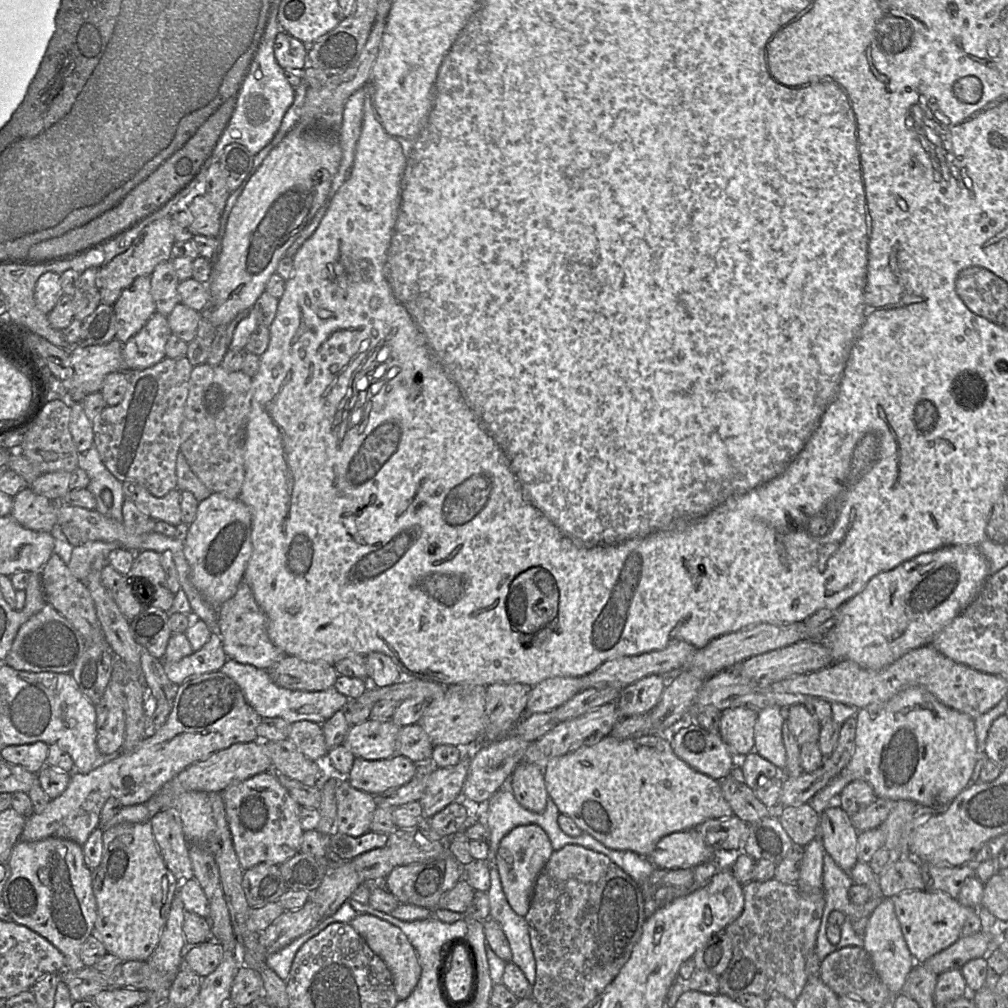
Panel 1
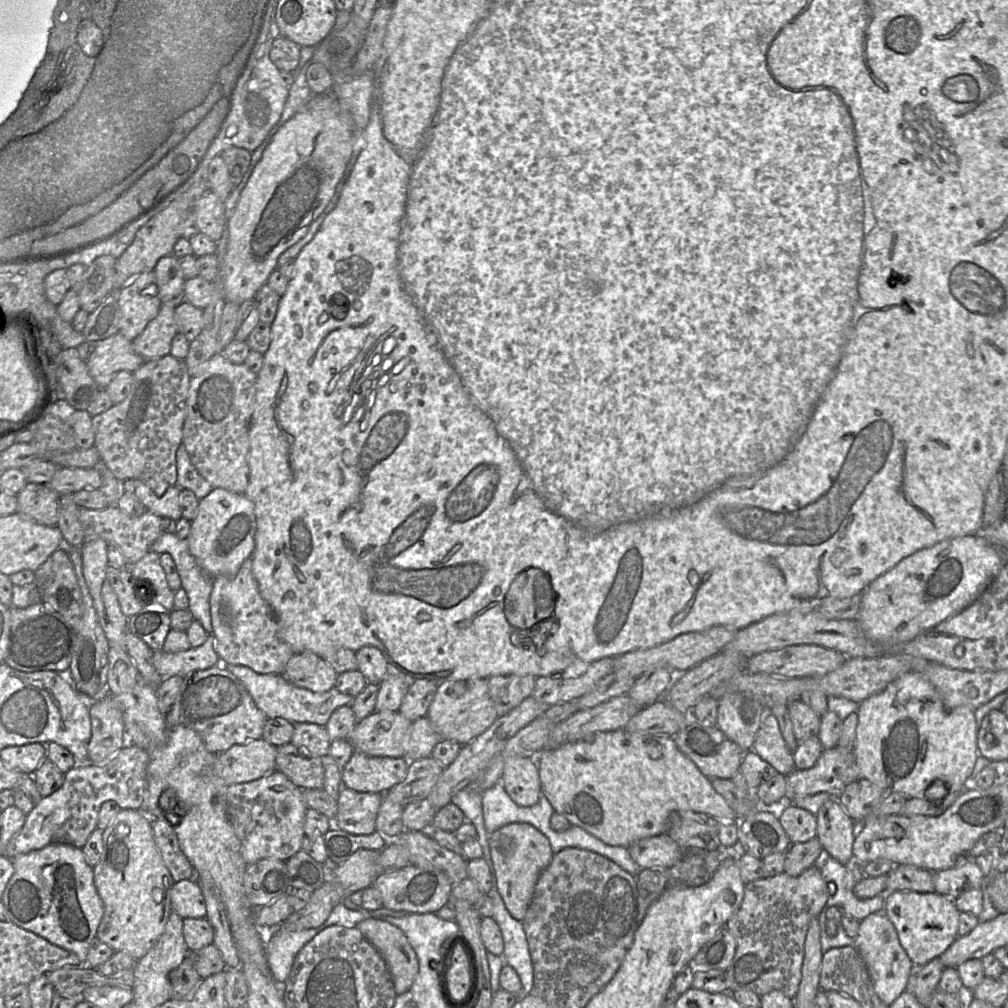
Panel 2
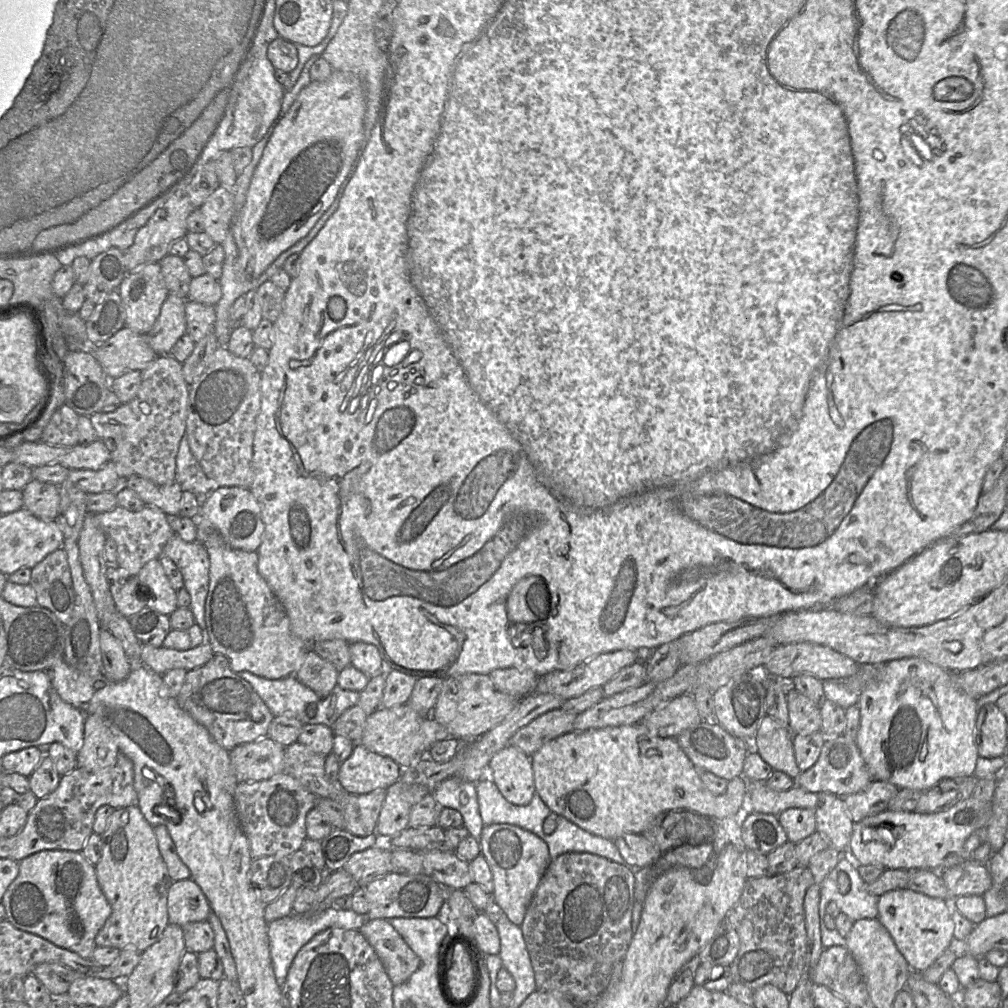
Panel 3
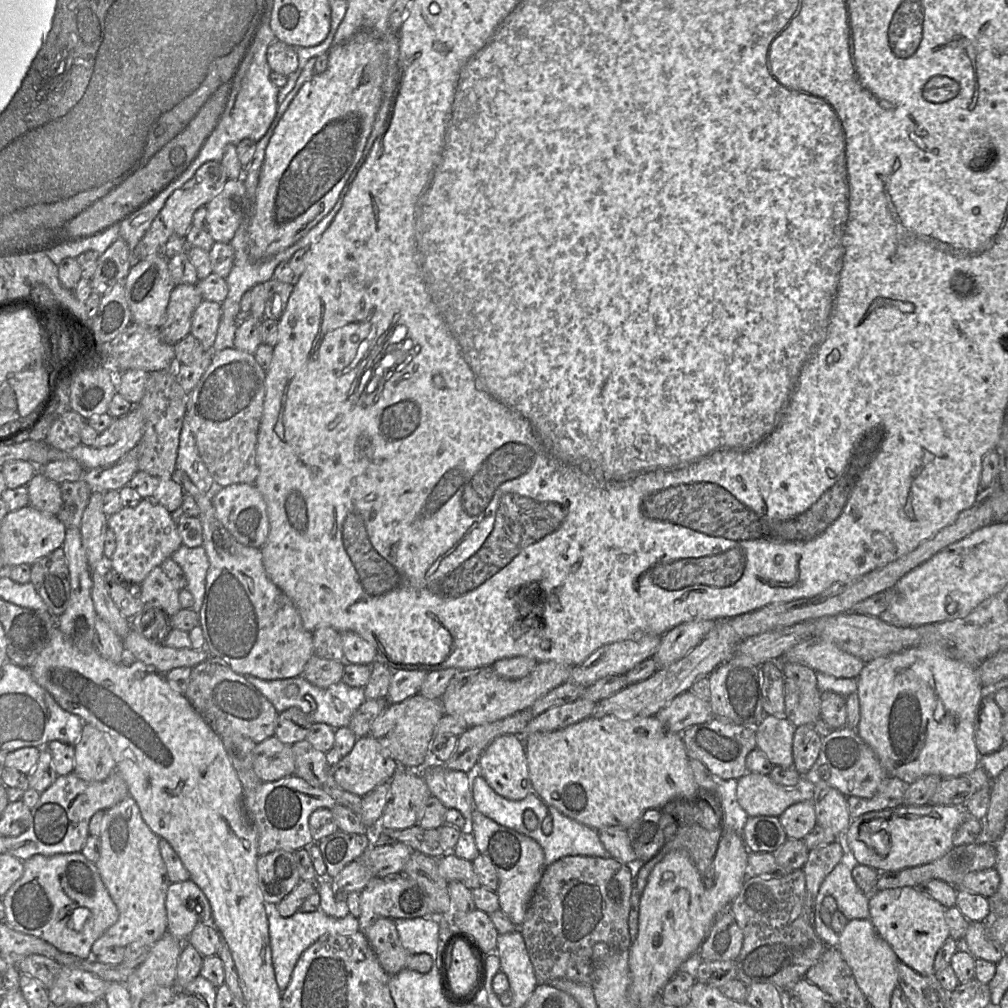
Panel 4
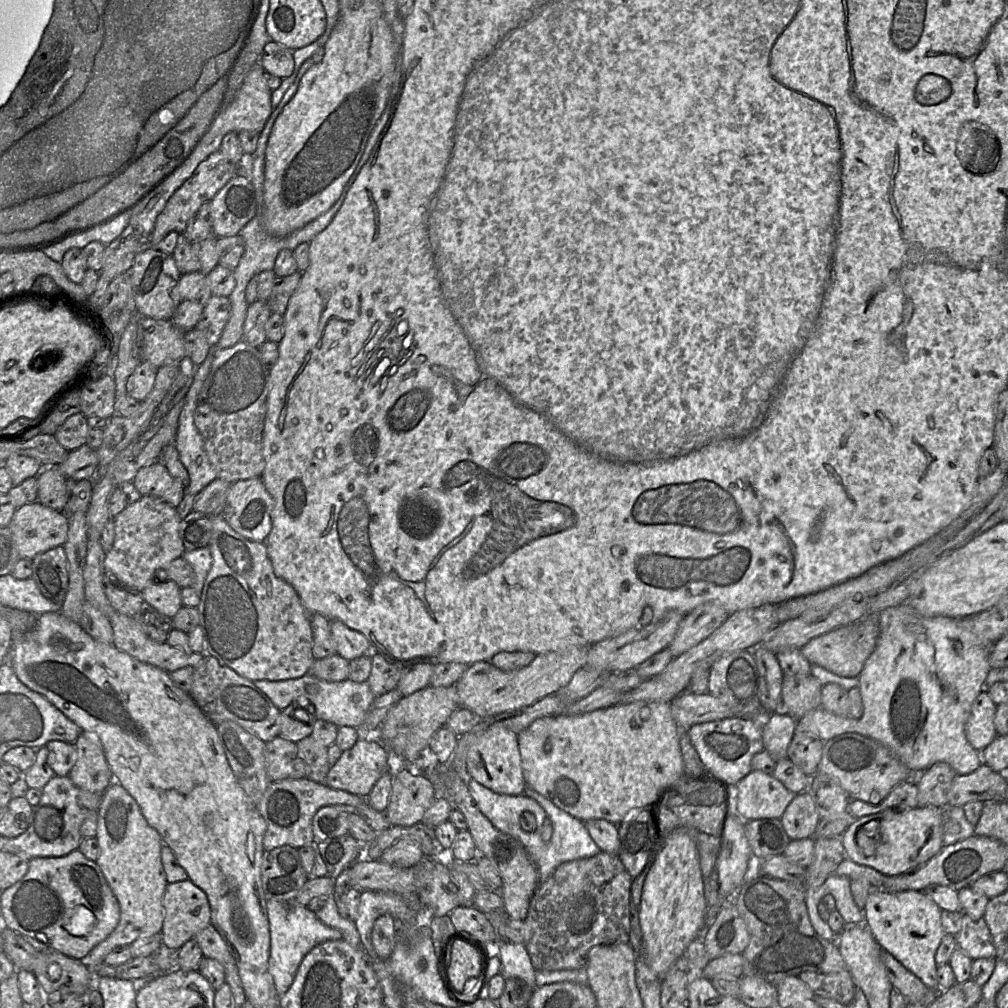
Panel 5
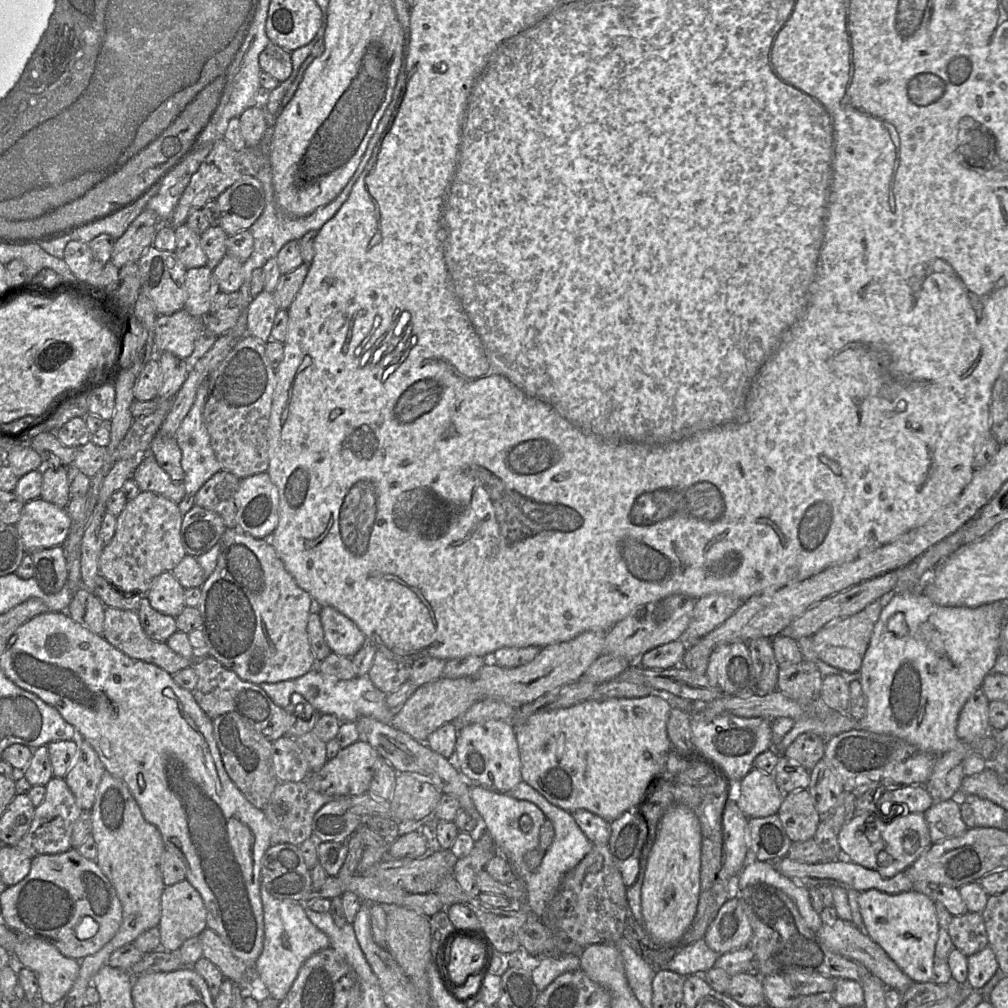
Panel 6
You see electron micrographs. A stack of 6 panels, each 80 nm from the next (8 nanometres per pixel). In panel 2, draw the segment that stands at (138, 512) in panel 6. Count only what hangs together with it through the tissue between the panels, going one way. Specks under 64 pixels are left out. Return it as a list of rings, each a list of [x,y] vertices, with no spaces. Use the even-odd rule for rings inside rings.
[[[108,506],[102,510],[81,508],[79,513],[85,540],[101,538],[108,544],[117,546],[125,557],[128,566],[138,562],[151,550],[152,544],[163,533],[162,518],[148,510],[141,516],[132,517],[117,506]]]

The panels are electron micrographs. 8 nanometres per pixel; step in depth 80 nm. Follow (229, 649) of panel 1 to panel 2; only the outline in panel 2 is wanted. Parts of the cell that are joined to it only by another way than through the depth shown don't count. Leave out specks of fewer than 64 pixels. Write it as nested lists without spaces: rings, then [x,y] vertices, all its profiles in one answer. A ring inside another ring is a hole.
[[[252,556],[243,562],[234,577],[213,579],[209,604],[214,648],[224,664],[246,666],[259,674],[281,674],[284,671],[295,653],[278,636],[275,612],[262,598],[252,572]]]

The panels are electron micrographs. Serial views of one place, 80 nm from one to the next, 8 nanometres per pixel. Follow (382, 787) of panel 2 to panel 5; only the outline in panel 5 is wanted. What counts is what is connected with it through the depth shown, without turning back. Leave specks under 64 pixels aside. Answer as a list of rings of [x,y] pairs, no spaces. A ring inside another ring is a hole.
[[[362,735],[352,748],[342,751],[337,762],[330,767],[324,784],[333,789],[367,797],[381,776],[393,768],[391,753],[385,745],[374,736]]]

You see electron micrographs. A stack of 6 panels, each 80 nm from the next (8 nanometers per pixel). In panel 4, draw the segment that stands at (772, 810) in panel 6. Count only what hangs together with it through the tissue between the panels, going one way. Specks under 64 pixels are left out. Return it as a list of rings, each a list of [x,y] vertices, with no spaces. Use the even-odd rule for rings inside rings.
[[[747,772],[737,781],[737,801],[749,817],[779,817],[789,806],[798,802],[811,800],[812,790],[804,786],[787,788],[774,782],[769,775]]]

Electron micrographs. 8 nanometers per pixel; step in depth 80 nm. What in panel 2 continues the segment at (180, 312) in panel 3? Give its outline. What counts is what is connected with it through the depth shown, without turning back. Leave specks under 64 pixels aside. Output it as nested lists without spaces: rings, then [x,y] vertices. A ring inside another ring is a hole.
[[[162,304],[157,316],[134,340],[132,348],[144,361],[156,360],[170,353],[173,337],[179,333],[175,308]]]

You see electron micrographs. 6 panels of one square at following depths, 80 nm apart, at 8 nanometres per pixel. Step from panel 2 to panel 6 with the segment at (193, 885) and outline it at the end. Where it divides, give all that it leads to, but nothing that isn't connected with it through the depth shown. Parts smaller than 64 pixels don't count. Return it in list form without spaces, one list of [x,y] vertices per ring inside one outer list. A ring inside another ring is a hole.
[[[188,880],[164,888],[158,927],[160,948],[172,953],[178,953],[184,941],[207,928],[204,902]]]

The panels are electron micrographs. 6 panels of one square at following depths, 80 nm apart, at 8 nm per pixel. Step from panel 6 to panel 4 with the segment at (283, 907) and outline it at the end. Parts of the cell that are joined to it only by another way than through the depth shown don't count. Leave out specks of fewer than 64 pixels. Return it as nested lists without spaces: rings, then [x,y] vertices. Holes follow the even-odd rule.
[[[268,905],[268,926],[275,979],[279,990],[283,992],[290,983],[300,956],[307,948],[324,935],[347,935],[358,931],[359,920],[350,913],[343,918],[334,918],[326,915],[320,909],[314,912],[299,910],[289,917],[283,917],[278,912],[276,905]]]

